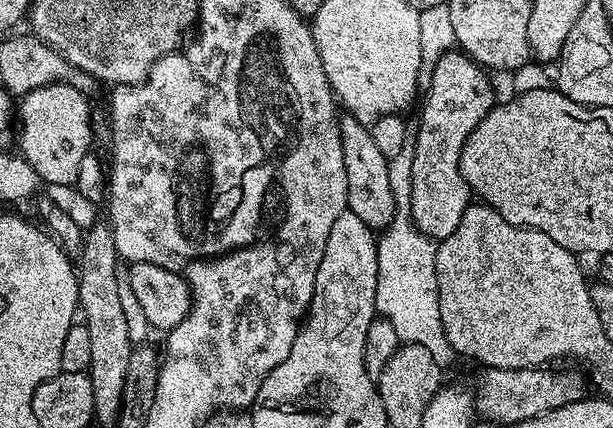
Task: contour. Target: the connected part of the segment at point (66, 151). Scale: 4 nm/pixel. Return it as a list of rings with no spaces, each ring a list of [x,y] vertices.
[[[50,84],[38,88],[22,97],[17,104],[17,144],[18,151],[27,160],[29,166],[39,175],[40,181],[64,180],[67,186],[74,185],[77,178],[77,166],[81,158],[89,154],[91,144],[91,108],[87,105],[88,97],[79,93],[68,84]]]

